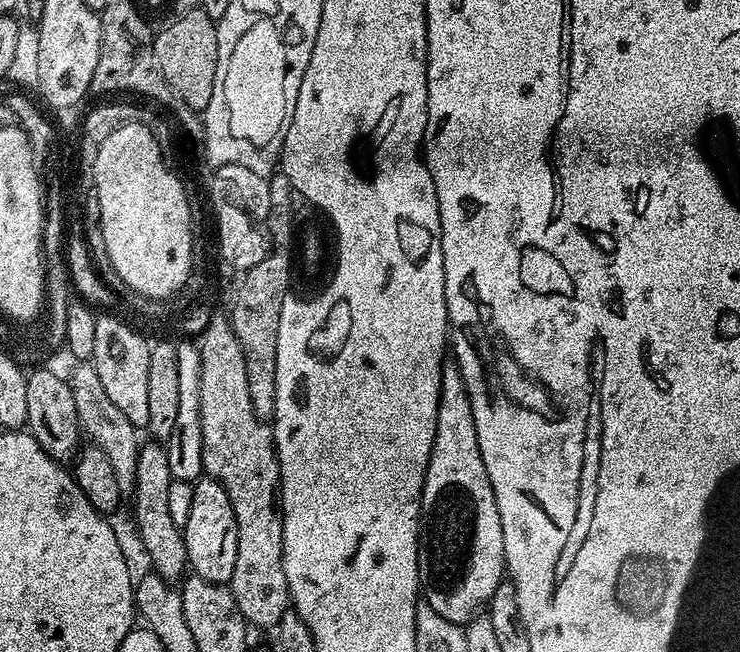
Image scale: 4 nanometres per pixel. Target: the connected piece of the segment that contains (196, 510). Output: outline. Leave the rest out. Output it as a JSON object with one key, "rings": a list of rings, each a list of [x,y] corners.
{"rings":[[[201,478],[196,481],[190,518],[186,518],[186,526],[182,531],[191,575],[206,578],[206,582],[231,585],[234,562],[238,559],[238,522],[234,506],[217,480]]]}

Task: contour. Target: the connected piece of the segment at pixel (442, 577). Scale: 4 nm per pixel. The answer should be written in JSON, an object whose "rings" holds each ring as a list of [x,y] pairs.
{"rings":[[[452,362],[445,363],[440,375],[438,426],[434,430],[434,450],[430,450],[430,462],[426,466],[424,489],[420,499],[418,570],[423,603],[442,614],[446,622],[461,626],[481,615],[494,590],[498,590],[498,586],[506,580],[502,518],[498,514],[494,486],[490,486],[490,474],[486,474],[486,462],[482,462],[482,450],[478,450],[474,410],[470,406],[460,369]]]}

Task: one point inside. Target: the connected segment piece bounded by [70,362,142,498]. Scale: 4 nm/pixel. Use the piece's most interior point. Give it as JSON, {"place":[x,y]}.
{"place":[110,430]}

